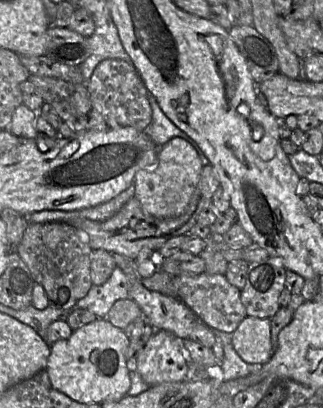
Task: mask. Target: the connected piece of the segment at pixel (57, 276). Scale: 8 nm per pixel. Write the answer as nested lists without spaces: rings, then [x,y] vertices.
[[[65,222],[29,223],[16,247],[17,254],[28,266],[33,279],[41,284],[49,305],[68,313],[91,289],[92,248],[85,235]]]

